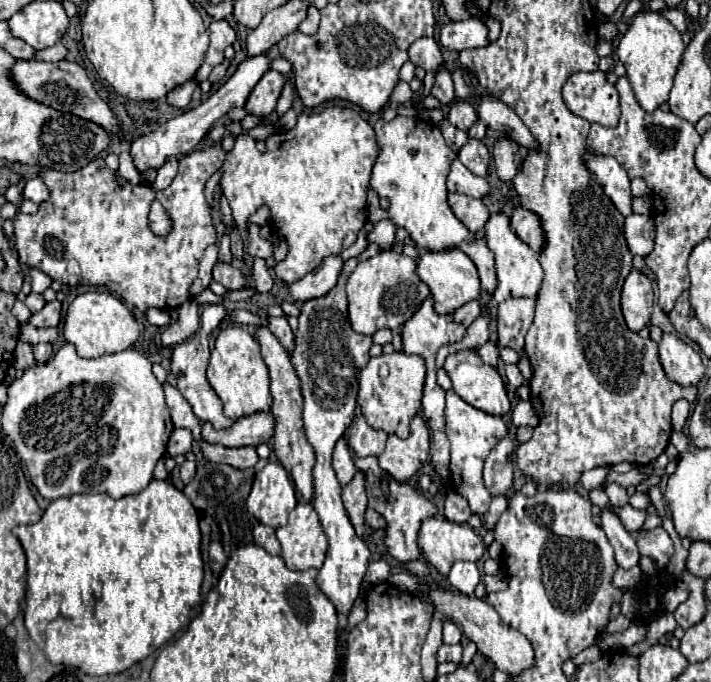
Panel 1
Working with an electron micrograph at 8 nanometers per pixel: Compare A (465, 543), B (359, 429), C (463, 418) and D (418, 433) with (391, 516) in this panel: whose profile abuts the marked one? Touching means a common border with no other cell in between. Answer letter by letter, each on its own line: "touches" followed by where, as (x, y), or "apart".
A: touches (419, 529)
B: touches (364, 456)
C: apart
D: touches (388, 472)

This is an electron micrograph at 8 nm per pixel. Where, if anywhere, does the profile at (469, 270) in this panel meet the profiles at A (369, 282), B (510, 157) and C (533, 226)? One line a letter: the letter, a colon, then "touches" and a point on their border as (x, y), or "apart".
A: touches (422, 279)
B: apart
C: apart

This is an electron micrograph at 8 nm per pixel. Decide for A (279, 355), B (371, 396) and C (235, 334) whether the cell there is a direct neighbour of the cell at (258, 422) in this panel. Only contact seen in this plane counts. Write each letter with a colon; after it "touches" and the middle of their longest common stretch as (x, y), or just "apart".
A: touches (274, 426)
B: apart
C: touches (251, 413)

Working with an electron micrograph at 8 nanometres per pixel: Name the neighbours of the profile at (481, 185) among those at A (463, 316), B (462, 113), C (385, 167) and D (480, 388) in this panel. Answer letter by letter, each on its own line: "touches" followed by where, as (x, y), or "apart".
A: apart
B: apart
C: touches (448, 174)
D: apart

